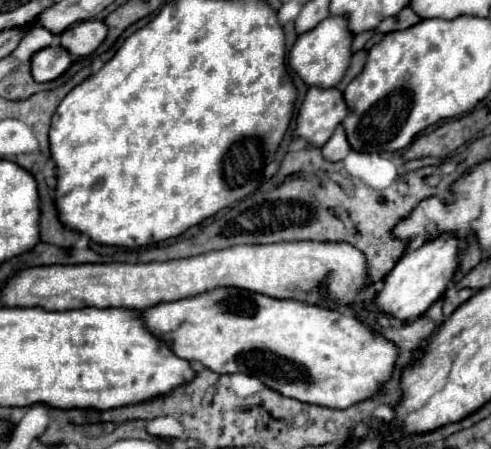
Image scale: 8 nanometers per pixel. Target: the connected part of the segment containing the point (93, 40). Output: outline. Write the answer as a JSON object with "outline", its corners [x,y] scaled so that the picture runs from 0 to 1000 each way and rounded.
{"outline":[[[177,45],[120,76],[124,102],[149,125],[181,125],[218,80],[218,58],[206,45]]]}

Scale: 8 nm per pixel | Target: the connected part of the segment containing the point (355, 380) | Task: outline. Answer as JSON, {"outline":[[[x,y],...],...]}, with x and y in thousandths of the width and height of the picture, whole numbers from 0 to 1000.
{"outline":[[[442,641],[393,664],[332,673],[291,690],[303,735],[348,766],[365,797],[409,811],[446,833],[507,833],[576,882],[650,900],[666,909],[711,909],[727,895],[764,886],[784,851],[796,846],[813,793],[804,762],[747,731],[707,690],[670,690],[609,668],[564,668],[487,641]]]}

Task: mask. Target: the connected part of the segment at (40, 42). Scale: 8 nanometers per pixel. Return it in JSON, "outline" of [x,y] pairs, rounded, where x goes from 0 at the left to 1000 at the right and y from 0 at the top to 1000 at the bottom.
{"outline":[[[71,58],[43,89],[43,98],[26,116],[26,125],[39,129],[39,134],[47,134],[55,143],[71,116],[79,116],[84,107],[104,102],[104,94],[108,94],[108,76],[100,67],[92,67],[92,62],[84,62],[84,58]]]}

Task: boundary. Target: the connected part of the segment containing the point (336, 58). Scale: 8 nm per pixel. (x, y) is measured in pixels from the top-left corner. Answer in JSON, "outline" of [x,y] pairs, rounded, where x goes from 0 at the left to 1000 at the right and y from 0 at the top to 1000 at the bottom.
{"outline":[[[670,36],[654,45],[637,67],[613,76],[605,94],[597,98],[589,116],[589,147],[621,178],[629,192],[650,192],[650,196],[674,196],[695,183],[703,169],[703,156],[711,151],[715,138],[715,98],[719,98],[719,71],[711,67],[711,45],[707,36]]]}

